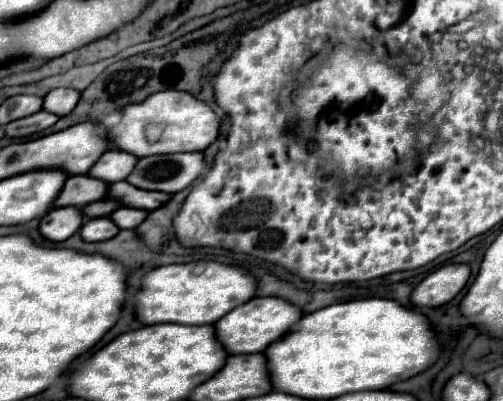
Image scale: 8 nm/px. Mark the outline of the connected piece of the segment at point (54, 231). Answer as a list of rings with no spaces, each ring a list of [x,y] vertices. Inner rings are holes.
[[[65,206],[65,208],[53,208],[49,210],[39,224],[41,234],[51,242],[63,242],[69,236],[73,236],[85,222],[85,214],[81,208]]]

